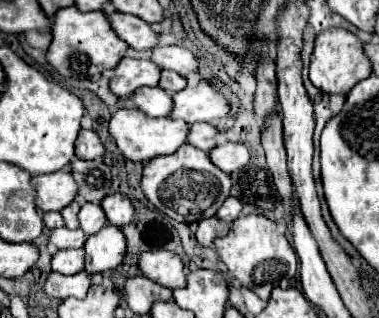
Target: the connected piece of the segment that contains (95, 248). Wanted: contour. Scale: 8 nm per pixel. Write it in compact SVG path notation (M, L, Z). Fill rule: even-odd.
M107 224L97 234L89 236L85 242L85 270L89 274L113 270L123 262L127 248L125 234L121 228Z

